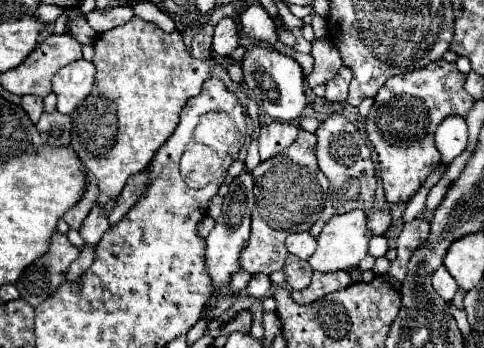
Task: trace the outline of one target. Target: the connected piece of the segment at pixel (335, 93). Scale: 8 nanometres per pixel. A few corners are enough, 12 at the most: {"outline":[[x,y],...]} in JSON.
{"outline":[[347,66],[325,84],[325,98],[345,102],[353,74]]}

